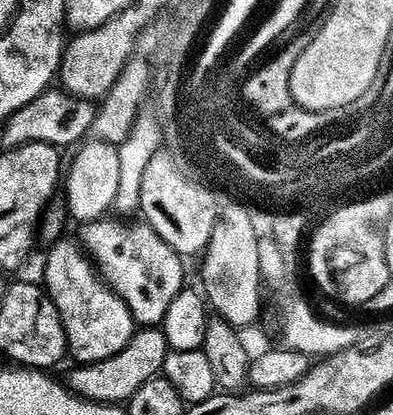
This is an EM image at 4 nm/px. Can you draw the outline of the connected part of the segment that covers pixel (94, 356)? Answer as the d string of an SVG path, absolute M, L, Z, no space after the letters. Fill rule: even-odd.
M60 240L49 249L52 251L49 252L48 263L44 266L45 283L43 282L43 285L46 287L48 297L52 299L52 303L56 305L56 310L63 319L69 355L73 359L76 357L75 361L80 364L101 362L128 347L132 335L138 329L138 323L133 320L130 308L126 308L124 301L104 285L87 253L75 241L72 241L73 243L66 241Z

